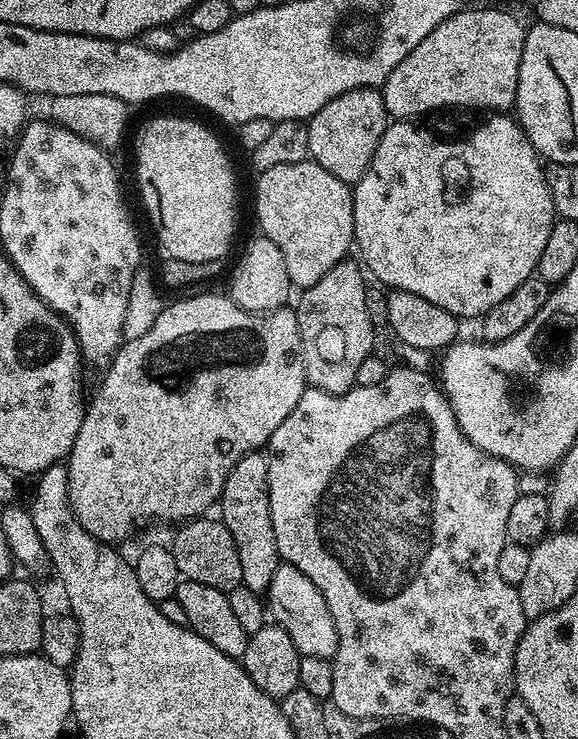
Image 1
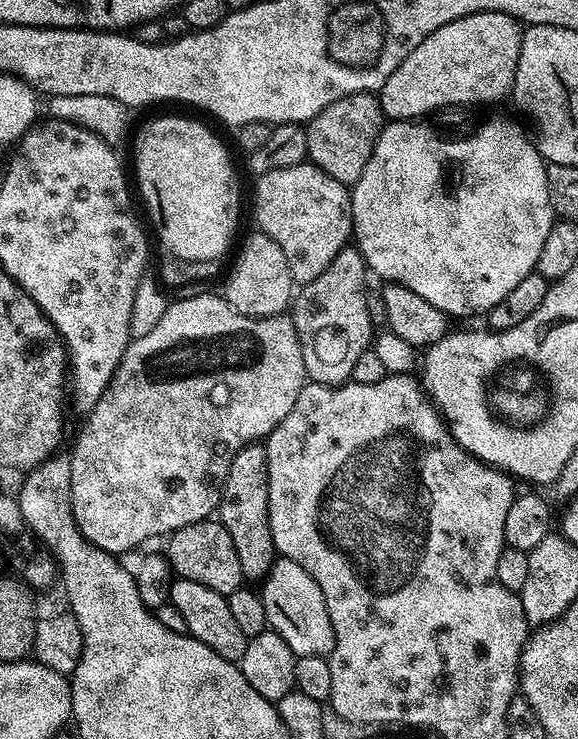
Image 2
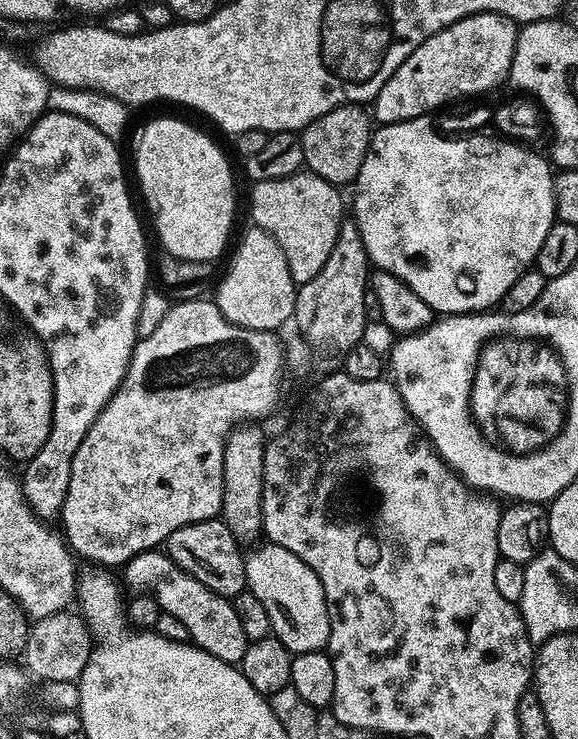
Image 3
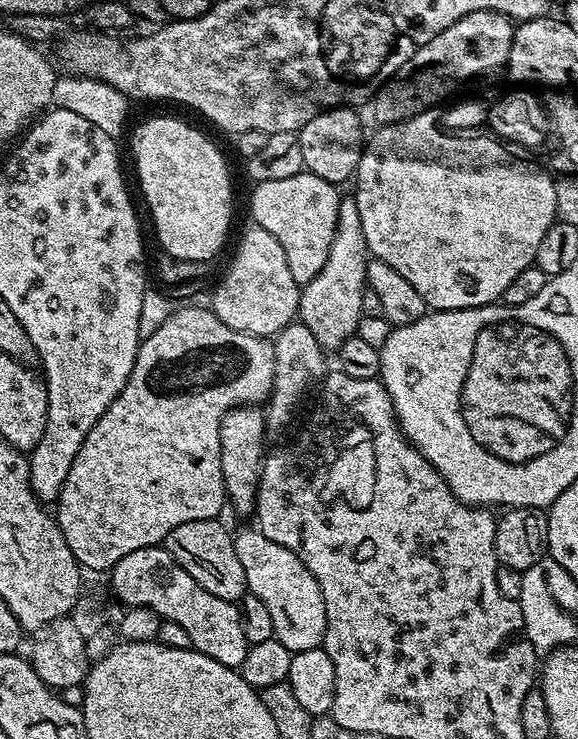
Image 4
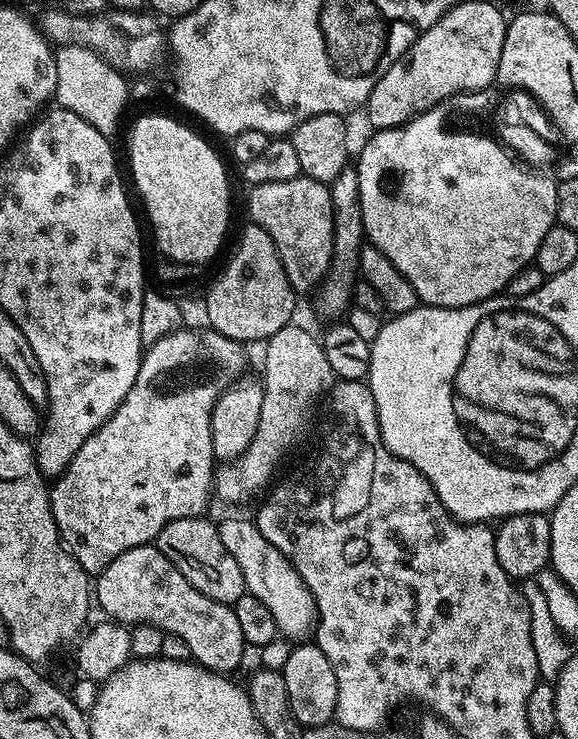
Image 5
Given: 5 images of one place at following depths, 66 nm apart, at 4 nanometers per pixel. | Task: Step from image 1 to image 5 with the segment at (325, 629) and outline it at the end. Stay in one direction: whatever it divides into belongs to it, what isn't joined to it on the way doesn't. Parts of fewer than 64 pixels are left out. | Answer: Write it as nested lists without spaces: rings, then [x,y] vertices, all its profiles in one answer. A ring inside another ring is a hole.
[[[232,516],[229,520],[219,521],[220,537],[222,546],[234,554],[234,562],[242,570],[244,587],[254,598],[260,601],[270,610],[270,615],[274,617],[277,633],[281,637],[292,642],[300,642],[313,635],[316,621],[316,603],[298,570],[274,546],[274,542],[266,542],[262,530],[251,520],[239,520]]]

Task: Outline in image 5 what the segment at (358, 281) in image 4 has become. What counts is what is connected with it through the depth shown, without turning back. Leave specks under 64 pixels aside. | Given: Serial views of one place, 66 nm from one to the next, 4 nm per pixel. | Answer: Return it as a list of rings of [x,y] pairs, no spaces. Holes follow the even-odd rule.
[[[349,166],[338,174],[338,178],[330,185],[332,194],[332,217],[334,218],[334,250],[332,251],[332,267],[324,277],[318,291],[315,293],[316,304],[324,316],[340,318],[352,304],[352,290],[354,287],[354,273],[358,268],[360,249],[365,247],[364,223],[362,222],[362,202],[360,201],[360,187],[355,167]]]

